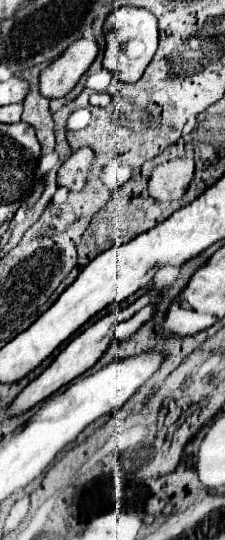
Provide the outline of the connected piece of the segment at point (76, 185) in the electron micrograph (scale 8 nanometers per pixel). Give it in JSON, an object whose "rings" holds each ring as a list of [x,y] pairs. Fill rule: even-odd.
{"rings":[[[89,147],[73,151],[71,157],[57,171],[57,183],[67,187],[69,191],[81,191],[89,177],[91,163],[93,163],[93,151]]]}

